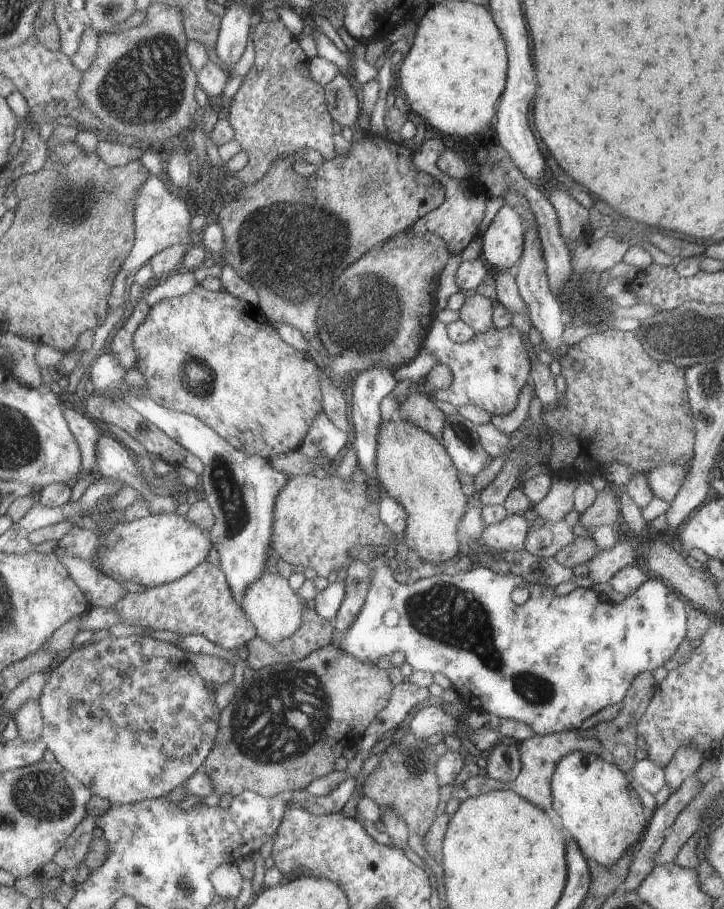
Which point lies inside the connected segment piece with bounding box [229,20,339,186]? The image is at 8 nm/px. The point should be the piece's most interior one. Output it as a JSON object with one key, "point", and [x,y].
{"point":[281,110]}

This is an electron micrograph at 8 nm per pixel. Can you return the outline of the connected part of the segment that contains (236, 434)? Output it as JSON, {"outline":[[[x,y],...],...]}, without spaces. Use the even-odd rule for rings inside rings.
{"outline":[[[203,284],[197,286],[193,292],[181,296],[181,298],[173,298],[173,300],[163,300],[159,304],[155,304],[151,308],[151,314],[147,318],[147,322],[141,324],[141,328],[137,330],[137,352],[139,352],[139,362],[137,362],[137,368],[139,372],[147,378],[149,382],[149,396],[153,400],[157,400],[159,404],[171,408],[171,410],[177,410],[177,412],[183,412],[183,414],[193,414],[197,416],[199,420],[203,420],[207,426],[215,428],[215,432],[219,432],[225,440],[229,440],[235,448],[239,448],[241,452],[247,452],[247,454],[253,454],[253,456],[263,456],[265,460],[273,460],[275,456],[283,456],[283,454],[289,454],[289,452],[297,452],[303,442],[307,440],[309,432],[311,432],[311,426],[315,424],[317,416],[325,410],[323,408],[323,384],[321,384],[321,368],[317,368],[317,364],[301,350],[293,348],[291,344],[287,344],[287,340],[283,340],[283,336],[279,334],[277,326],[261,312],[259,306],[253,306],[225,290],[221,292],[211,292],[207,290]]]}

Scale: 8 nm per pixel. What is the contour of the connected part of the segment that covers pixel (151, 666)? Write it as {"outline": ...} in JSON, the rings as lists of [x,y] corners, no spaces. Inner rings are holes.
{"outline":[[[129,636],[129,638],[107,638],[101,640],[97,644],[89,642],[83,646],[77,646],[71,654],[67,654],[65,658],[59,660],[59,664],[49,672],[47,676],[47,686],[43,692],[41,708],[43,708],[43,740],[47,740],[49,750],[55,754],[55,760],[61,762],[75,778],[79,778],[83,784],[87,784],[87,788],[91,788],[95,792],[95,796],[101,796],[105,800],[111,800],[113,806],[127,806],[127,804],[139,804],[145,800],[161,800],[165,798],[171,790],[175,790],[177,786],[189,782],[201,768],[201,764],[205,764],[209,760],[209,756],[213,754],[215,746],[217,746],[217,738],[221,732],[219,720],[223,714],[223,710],[217,708],[217,694],[215,690],[211,692],[207,688],[207,680],[197,672],[195,664],[189,660],[189,654],[177,646],[177,644],[169,644],[169,642],[161,642],[155,638],[143,638],[143,636]]]}

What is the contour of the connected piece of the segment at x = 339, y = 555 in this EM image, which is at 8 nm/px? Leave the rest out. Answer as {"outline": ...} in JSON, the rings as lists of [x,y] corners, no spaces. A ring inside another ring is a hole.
{"outline":[[[357,470],[351,480],[345,480],[343,476],[293,476],[289,482],[281,488],[277,496],[275,506],[275,536],[273,536],[273,550],[275,554],[291,564],[303,564],[303,568],[315,568],[317,576],[327,578],[333,570],[339,570],[345,560],[351,556],[355,560],[355,546],[393,546],[395,544],[395,532],[381,520],[381,502],[373,504],[373,498],[369,494],[369,476],[365,470]]]}

